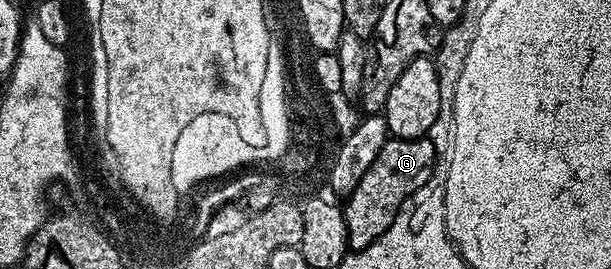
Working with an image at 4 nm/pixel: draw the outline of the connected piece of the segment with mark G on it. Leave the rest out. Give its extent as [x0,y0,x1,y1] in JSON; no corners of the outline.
[343,137,437,251]

